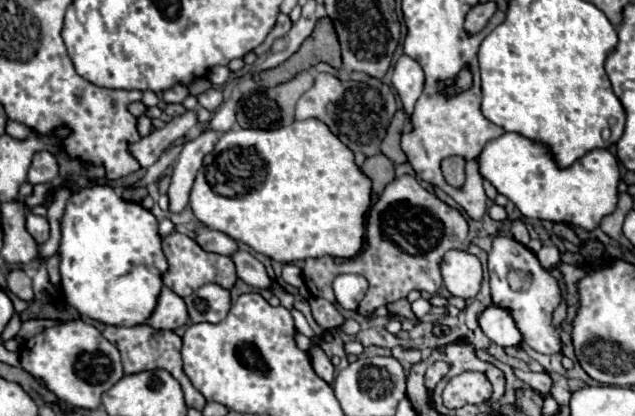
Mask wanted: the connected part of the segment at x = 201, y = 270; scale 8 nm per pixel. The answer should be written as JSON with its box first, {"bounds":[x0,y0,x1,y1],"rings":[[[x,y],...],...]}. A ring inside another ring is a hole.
{"bounds":[163,231,237,297],"rings":[[[175,231],[167,237],[163,237],[163,251],[169,261],[169,271],[163,275],[163,285],[169,287],[179,297],[191,295],[205,283],[215,283],[215,285],[221,285],[223,289],[231,289],[237,281],[237,273],[235,273],[235,265],[233,265],[231,257],[203,251],[195,239],[187,237],[183,233]]]}

